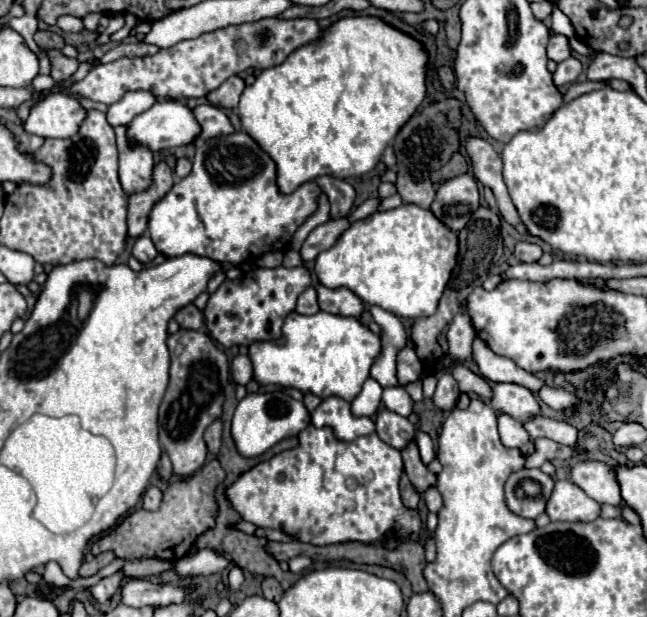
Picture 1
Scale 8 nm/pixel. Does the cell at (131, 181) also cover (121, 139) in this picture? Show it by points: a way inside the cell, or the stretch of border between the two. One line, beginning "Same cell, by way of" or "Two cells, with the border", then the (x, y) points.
Same cell, by way of (128, 160)

